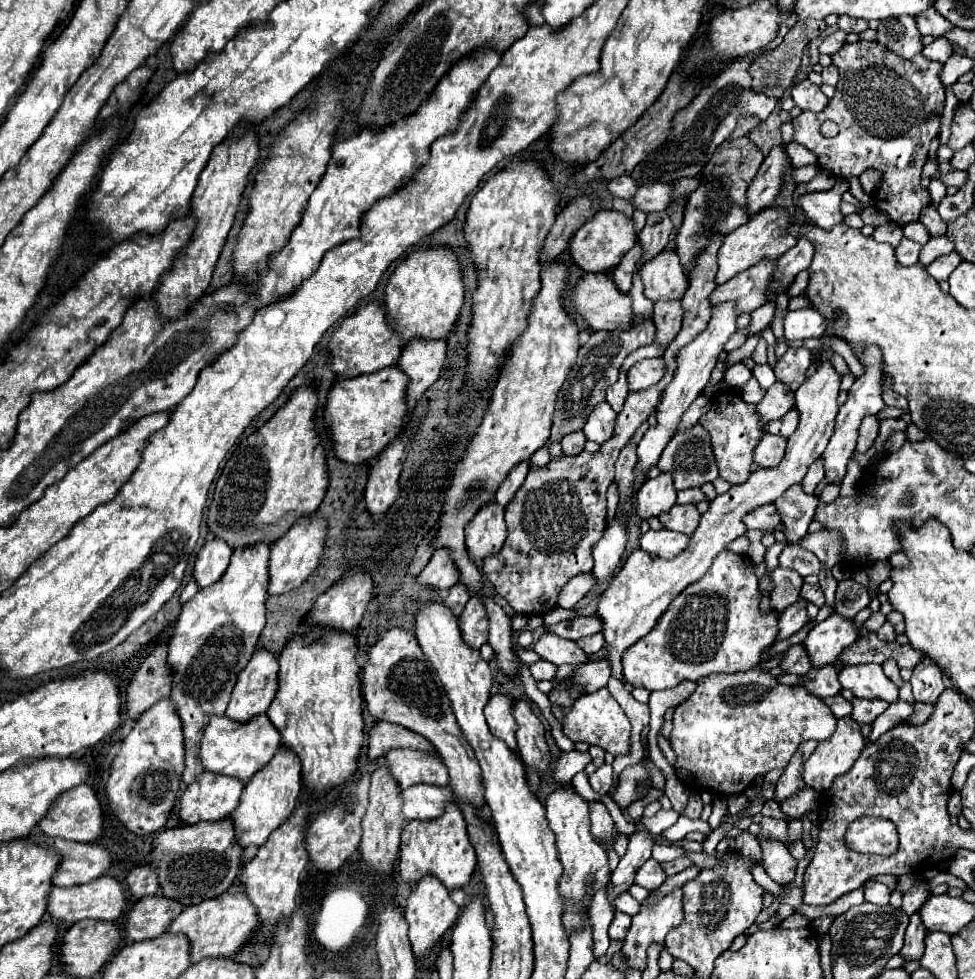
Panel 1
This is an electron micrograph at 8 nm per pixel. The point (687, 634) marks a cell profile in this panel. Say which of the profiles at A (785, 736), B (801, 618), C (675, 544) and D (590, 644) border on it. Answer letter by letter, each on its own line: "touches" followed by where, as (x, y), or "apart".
A: touches (738, 671)
B: touches (777, 627)
C: apart
D: apart

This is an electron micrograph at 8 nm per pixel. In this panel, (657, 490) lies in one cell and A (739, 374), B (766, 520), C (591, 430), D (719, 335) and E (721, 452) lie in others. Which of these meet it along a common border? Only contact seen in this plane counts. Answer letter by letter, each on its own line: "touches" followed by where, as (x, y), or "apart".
A: apart
B: apart
C: apart
D: touches (638, 489)
E: apart

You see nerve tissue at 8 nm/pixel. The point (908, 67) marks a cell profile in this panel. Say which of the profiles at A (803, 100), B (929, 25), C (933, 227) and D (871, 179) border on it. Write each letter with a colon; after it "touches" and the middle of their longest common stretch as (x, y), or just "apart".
A: touches (817, 111)
B: apart
C: touches (922, 210)
D: touches (880, 181)

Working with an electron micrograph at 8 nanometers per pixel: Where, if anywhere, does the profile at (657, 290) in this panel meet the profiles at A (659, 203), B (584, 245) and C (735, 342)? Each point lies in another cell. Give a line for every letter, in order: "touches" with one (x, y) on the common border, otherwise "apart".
A: apart
B: apart
C: apart

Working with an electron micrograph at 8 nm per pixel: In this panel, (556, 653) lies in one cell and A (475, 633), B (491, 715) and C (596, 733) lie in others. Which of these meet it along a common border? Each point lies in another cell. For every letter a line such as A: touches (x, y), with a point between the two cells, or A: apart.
A: apart
B: apart
C: apart

